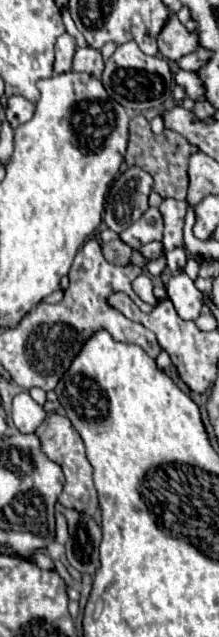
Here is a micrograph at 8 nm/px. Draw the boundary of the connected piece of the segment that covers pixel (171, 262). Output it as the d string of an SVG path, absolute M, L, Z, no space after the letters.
M174 248L172 252L166 254L166 258L168 258L168 268L172 272L180 272L184 268L184 264L186 264L186 252L184 252L184 248Z

